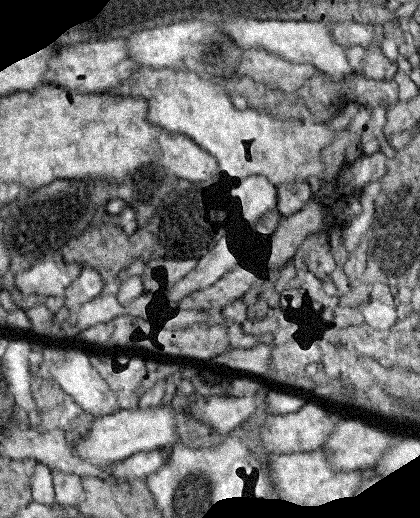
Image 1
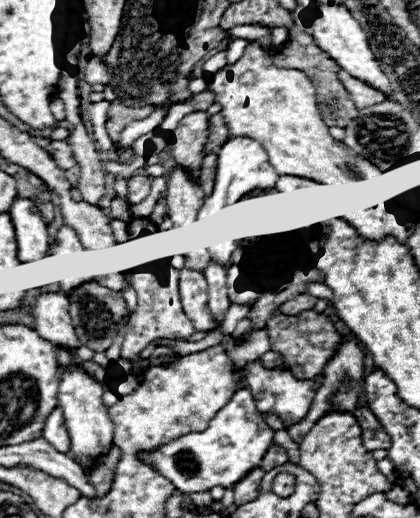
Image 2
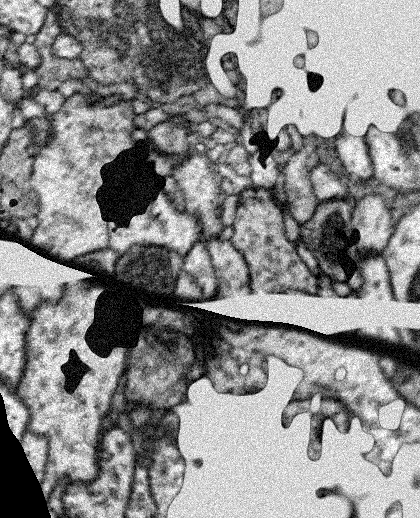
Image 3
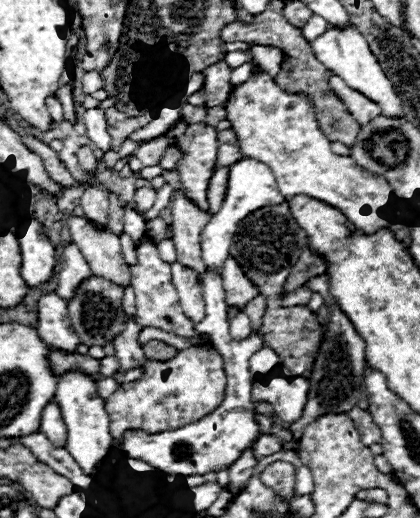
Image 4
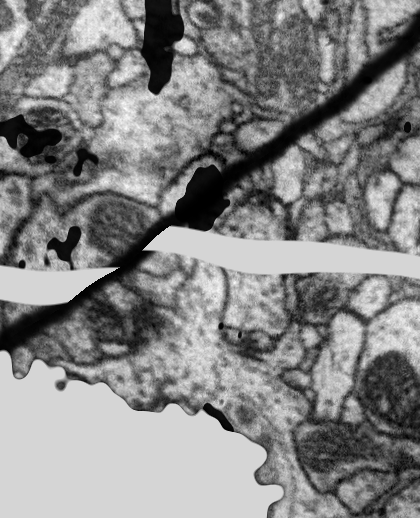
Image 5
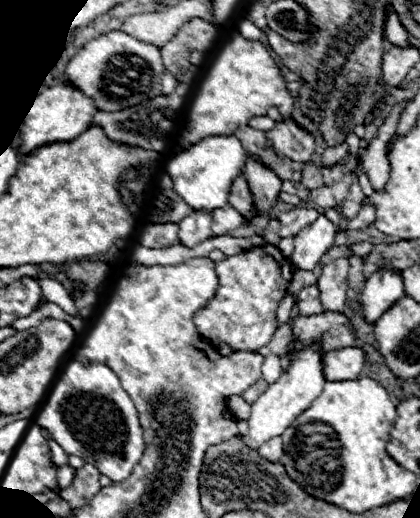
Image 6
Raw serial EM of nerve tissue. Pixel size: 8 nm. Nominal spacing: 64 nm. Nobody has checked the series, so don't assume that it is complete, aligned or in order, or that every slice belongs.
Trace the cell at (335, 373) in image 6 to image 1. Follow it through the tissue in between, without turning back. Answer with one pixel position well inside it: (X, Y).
(223, 414)

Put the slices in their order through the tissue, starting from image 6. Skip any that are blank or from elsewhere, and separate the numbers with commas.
6, 5, 3, 2, 4, 1

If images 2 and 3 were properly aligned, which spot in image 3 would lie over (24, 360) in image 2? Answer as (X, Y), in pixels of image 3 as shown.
(415, 262)

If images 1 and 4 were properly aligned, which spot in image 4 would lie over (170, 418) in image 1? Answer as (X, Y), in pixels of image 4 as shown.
(79, 383)

